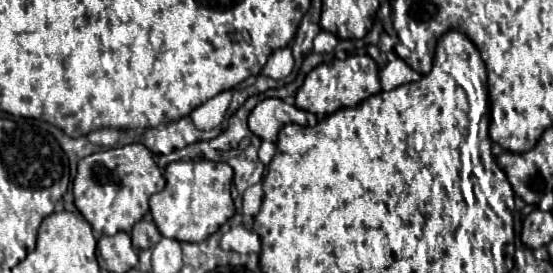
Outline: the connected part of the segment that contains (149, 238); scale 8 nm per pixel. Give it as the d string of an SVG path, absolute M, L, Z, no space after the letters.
M141 220L131 230L131 240L133 240L135 250L147 250L147 248L153 248L161 240L161 234L153 222Z

